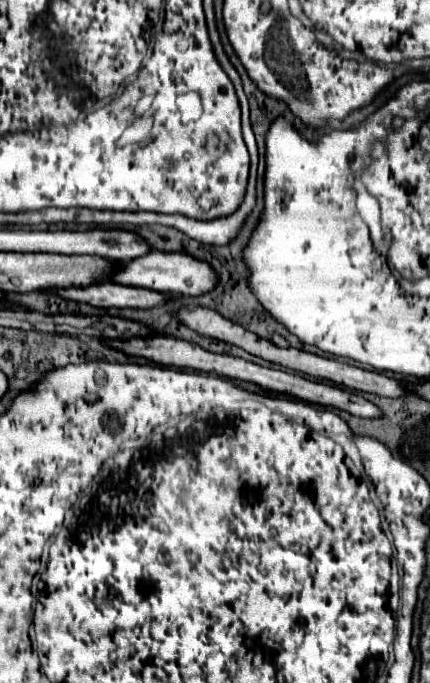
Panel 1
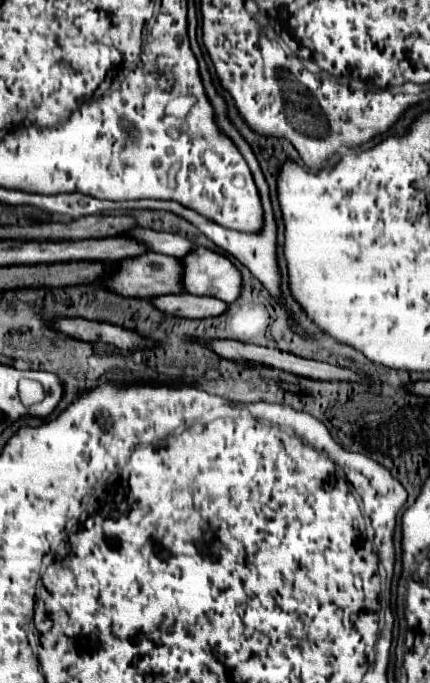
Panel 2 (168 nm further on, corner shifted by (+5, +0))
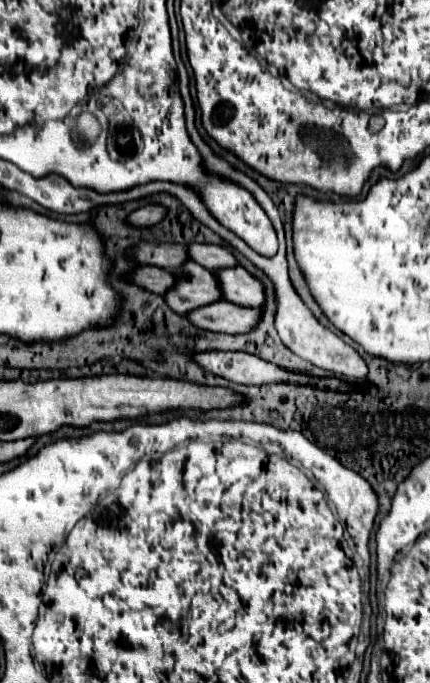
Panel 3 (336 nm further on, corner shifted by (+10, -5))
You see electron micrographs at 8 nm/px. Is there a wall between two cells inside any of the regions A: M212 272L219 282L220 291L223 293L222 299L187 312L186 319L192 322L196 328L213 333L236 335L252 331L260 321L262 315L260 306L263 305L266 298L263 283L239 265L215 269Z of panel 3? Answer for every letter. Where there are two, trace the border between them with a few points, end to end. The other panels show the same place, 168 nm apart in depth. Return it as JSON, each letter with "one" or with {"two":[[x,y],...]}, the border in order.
{"A":{"two":[[222,299],[227,299],[232,303],[244,306],[259,307]]}}

